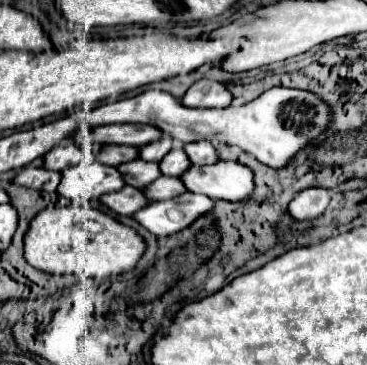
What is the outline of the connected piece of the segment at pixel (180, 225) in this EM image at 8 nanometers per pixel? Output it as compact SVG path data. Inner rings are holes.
M186 192L178 198L154 202L146 208L142 208L134 218L152 234L158 238L172 236L176 232L182 232L190 224L194 224L198 218L214 210L214 200L204 194Z

